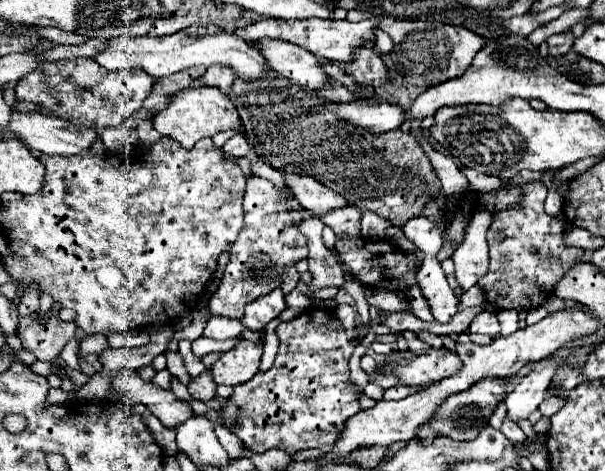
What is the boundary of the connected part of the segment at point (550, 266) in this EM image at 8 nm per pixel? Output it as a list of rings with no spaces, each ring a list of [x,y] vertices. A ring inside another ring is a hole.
[[[540,180],[518,186],[507,183],[502,187],[521,189],[522,204],[518,205],[518,209],[511,208],[493,214],[487,237],[490,254],[488,273],[476,285],[484,291],[486,303],[490,303],[496,311],[532,311],[542,307],[544,301],[554,293],[554,285],[570,271],[570,265],[576,265],[584,259],[584,249],[562,245],[564,223],[558,217],[546,215],[544,203],[548,190]],[[497,232],[503,234],[502,241],[496,239]],[[530,247],[536,247],[538,253],[530,253]]]

